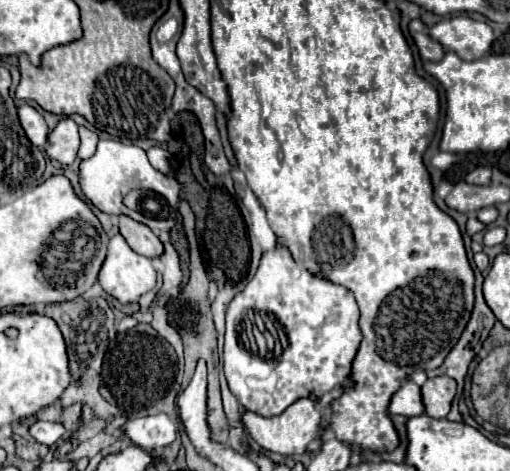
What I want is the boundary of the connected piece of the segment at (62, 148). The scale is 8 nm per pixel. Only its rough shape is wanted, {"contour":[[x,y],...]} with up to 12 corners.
{"contour":[[63,118],[47,138],[47,156],[71,164],[77,158],[79,134]]}

